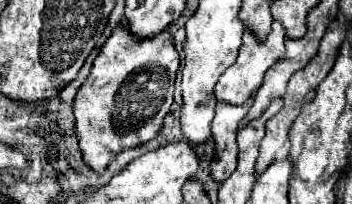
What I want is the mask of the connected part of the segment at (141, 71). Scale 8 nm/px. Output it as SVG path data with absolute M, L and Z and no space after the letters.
M118 25L112 31L110 39L104 43L98 57L94 59L88 79L82 83L74 97L74 133L78 137L82 159L94 173L102 173L120 151L140 147L158 135L162 119L172 109L174 79L178 67L180 59L168 31L146 41L138 41L134 35L130 35L130 31L124 25Z

